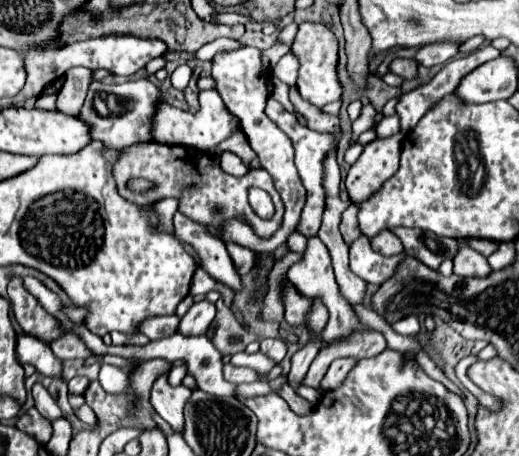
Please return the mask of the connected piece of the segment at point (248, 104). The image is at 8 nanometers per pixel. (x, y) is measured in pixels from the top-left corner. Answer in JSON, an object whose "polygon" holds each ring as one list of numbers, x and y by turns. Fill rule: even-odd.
{"polygon":[[254,47,218,51,214,55,214,79,218,81,218,93,224,99,224,105,228,107,228,111,232,115,236,115,240,119,242,131,250,139,250,147,256,151,256,155,260,159,260,165,272,175,274,187,280,193,280,197,284,201,284,207,286,207,284,223,270,239,264,239,262,243,258,243,258,237,252,233,252,229,246,227,244,223,240,223,240,221,226,221,224,239,230,239,230,241,234,241,238,245,244,245,244,247,252,247,256,253,276,251,278,247,282,247,286,243,286,237,294,231,294,225,298,223,300,211,302,211,304,201,306,201,306,189,304,189,304,185,302,185,302,181,296,173,296,167,294,167,292,143,288,141,286,133,280,131,278,125,272,123,264,115,264,103,268,99,268,91,266,91,268,73,260,65,260,51,254,49]]}

